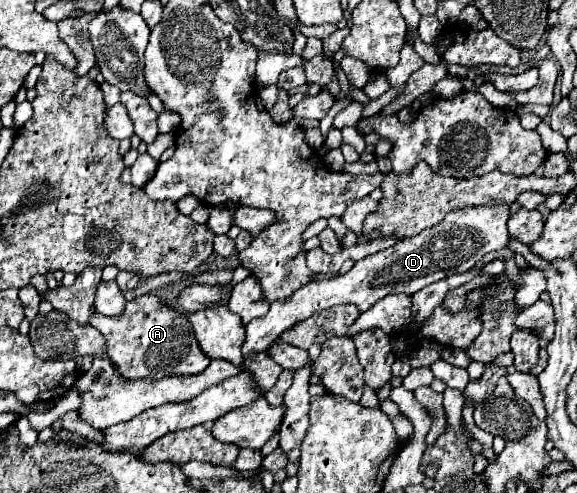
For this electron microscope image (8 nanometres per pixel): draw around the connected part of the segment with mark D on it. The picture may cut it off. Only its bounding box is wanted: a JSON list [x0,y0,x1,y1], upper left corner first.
[244,205,510,355]

